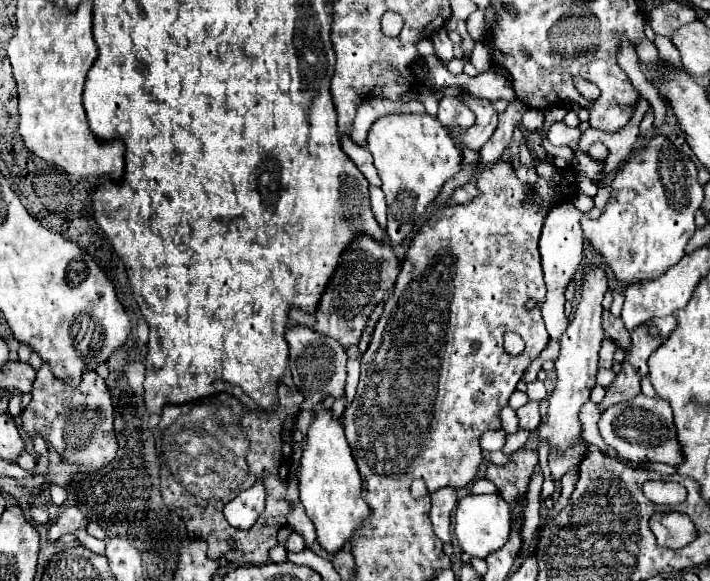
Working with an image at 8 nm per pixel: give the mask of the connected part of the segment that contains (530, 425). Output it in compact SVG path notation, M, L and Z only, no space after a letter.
M528 402L526 406L522 406L518 412L516 412L516 416L518 416L518 426L522 428L522 430L528 430L528 432L534 432L536 428L538 428L538 424L540 424L540 410L538 410L538 402Z

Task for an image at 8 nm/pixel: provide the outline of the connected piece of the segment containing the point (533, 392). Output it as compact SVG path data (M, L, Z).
M536 380L536 382L528 384L528 392L526 394L528 394L530 400L542 400L542 398L546 398L546 388L544 388L544 384L540 380Z

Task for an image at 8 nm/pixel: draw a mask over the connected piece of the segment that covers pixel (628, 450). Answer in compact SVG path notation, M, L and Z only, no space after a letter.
M640 394L628 402L614 404L600 416L598 428L606 444L616 448L618 454L624 456L626 460L632 460L638 464L646 464L646 462L664 462L670 466L682 464L682 448L680 448L680 442L676 442L672 408L666 400L658 396L648 398Z

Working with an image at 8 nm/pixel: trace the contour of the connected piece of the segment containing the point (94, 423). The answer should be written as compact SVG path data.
M48 364L36 372L32 402L22 412L22 430L28 438L42 436L48 446L52 446L60 458L68 462L78 462L82 466L94 466L96 470L104 468L116 458L118 440L112 430L114 404L108 386L96 372L86 372L80 386L74 390L54 378Z

